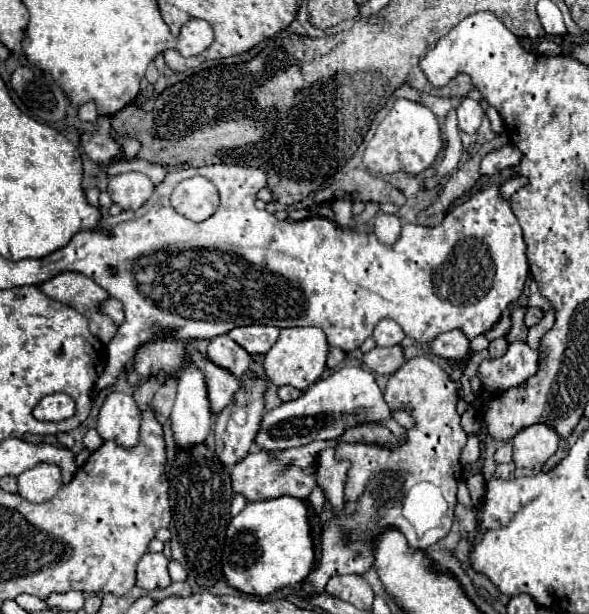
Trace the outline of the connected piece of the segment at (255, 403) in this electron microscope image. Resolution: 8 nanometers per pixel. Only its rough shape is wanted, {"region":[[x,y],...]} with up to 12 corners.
{"region":[[245,375],[215,419],[215,453],[235,465],[265,413],[267,381]]}

